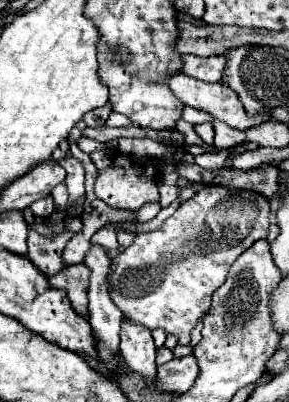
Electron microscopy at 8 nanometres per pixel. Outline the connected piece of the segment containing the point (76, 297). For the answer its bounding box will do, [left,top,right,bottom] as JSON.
[49,263,91,317]

